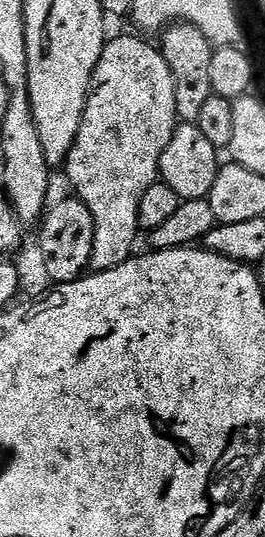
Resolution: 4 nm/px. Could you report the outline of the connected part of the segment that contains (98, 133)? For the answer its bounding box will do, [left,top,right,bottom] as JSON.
[65,36,180,272]

